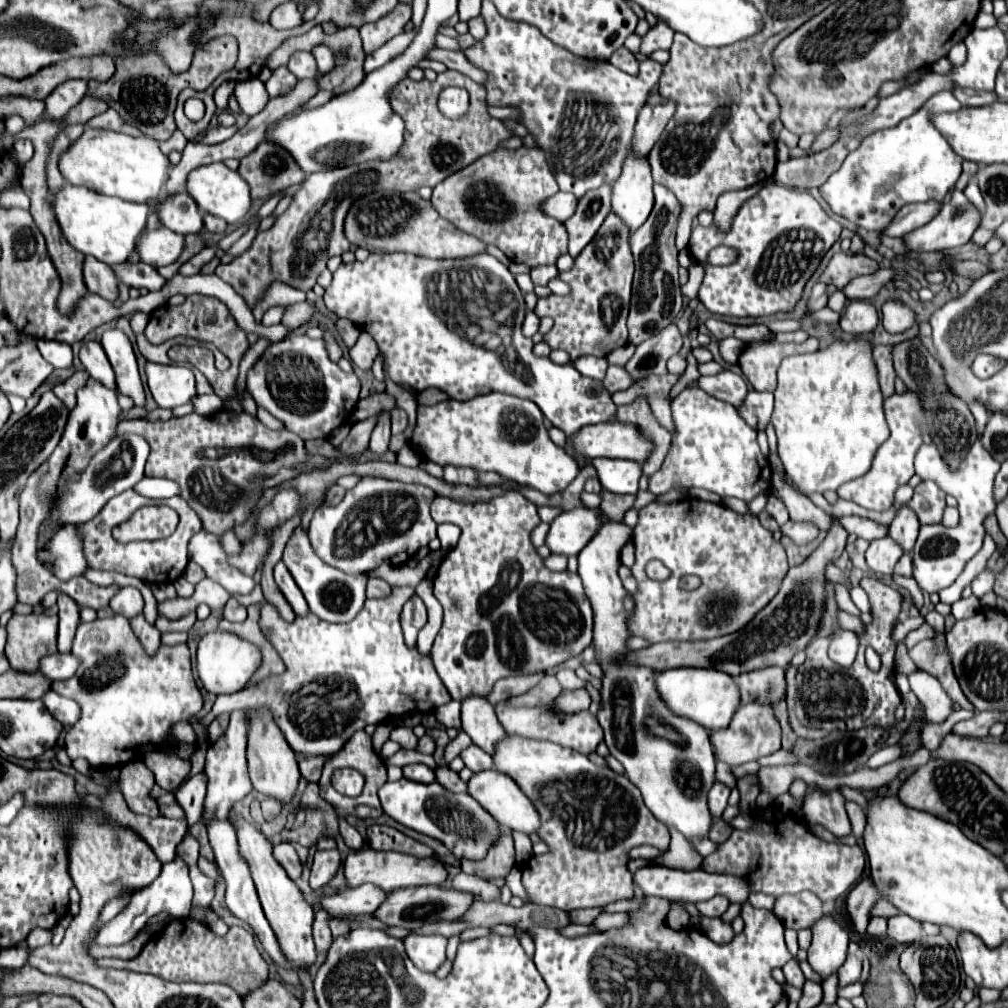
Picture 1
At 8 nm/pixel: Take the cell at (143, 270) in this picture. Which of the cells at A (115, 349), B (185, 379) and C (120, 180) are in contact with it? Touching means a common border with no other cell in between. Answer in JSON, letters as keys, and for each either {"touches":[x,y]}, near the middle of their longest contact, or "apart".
{"A":"apart","B":"apart","C":"apart"}

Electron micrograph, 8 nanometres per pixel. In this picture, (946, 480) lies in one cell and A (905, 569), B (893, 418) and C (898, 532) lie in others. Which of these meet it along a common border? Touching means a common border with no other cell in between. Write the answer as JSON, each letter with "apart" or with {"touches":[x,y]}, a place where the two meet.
{"A":{"touches":[912,563]},"B":{"touches":[914,457]},"C":{"touches":[916,539]}}

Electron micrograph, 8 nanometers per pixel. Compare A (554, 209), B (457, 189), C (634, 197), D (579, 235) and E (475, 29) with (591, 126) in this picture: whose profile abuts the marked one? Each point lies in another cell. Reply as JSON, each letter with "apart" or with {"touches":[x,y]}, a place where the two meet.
{"A":{"touches":[570,192]},"B":{"touches":[549,166]},"C":{"touches":[621,169]},"D":{"touches":[594,189]},"E":{"touches":[485,27]}}

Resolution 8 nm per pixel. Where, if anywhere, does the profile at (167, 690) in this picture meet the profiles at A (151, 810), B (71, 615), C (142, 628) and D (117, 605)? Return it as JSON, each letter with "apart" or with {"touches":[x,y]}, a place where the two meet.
{"A":{"touches":[129,761]},"B":{"touches":[74,636]},"C":{"touches":[141,642]},"D":{"touches":[120,614]}}

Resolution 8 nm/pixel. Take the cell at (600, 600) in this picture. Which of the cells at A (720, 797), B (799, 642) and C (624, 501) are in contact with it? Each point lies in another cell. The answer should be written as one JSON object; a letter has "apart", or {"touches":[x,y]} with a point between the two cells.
{"A":{"touches":[706,801]},"B":{"touches":[641,664]},"C":{"touches":[613,520]}}

